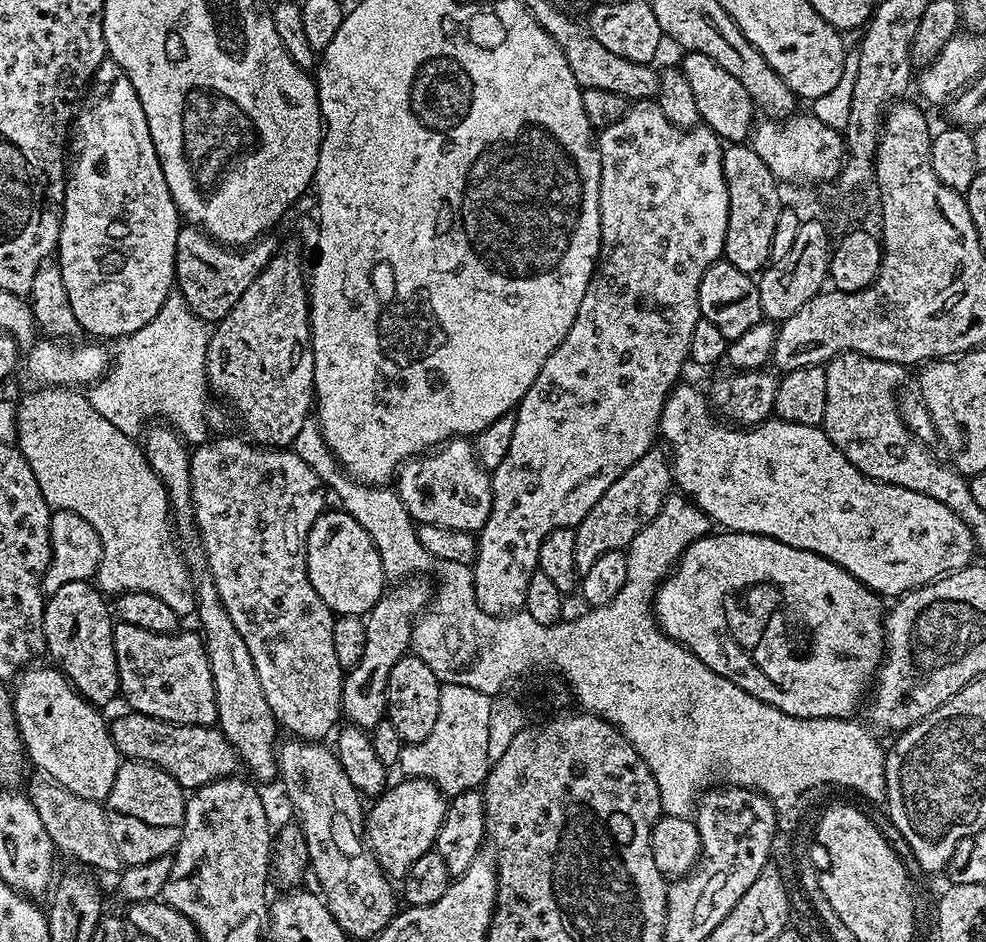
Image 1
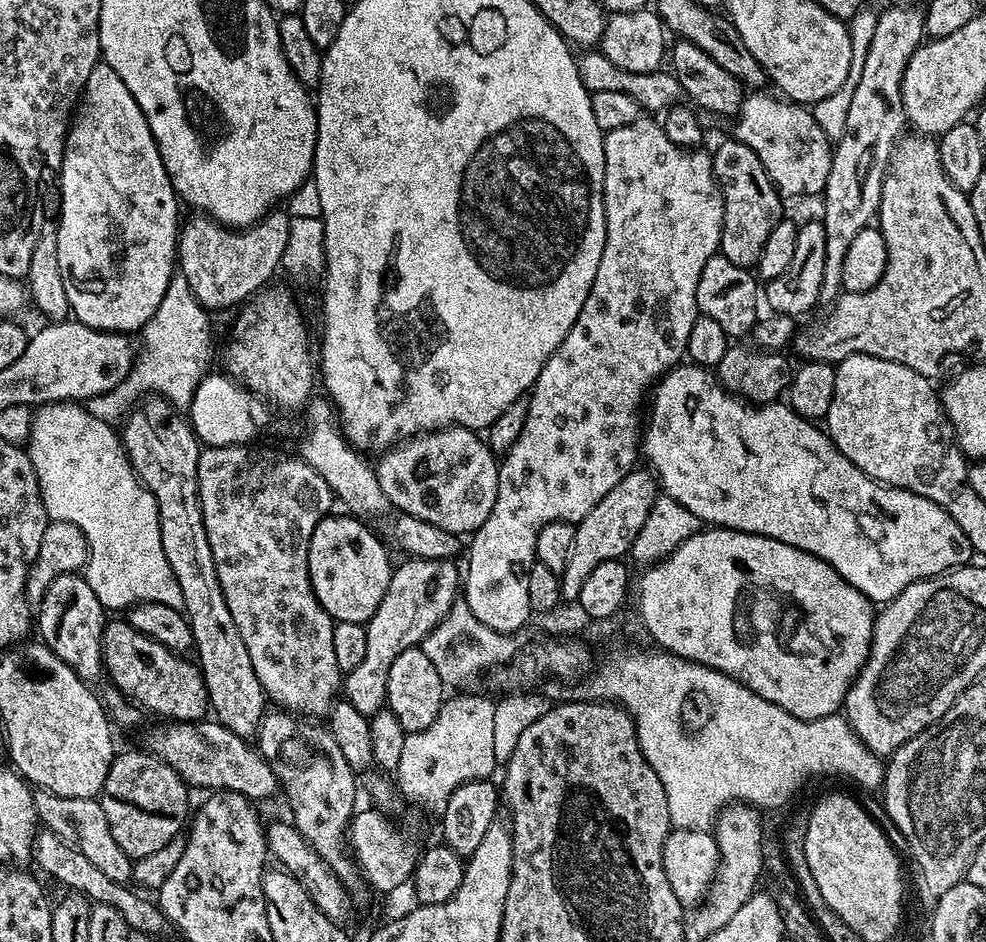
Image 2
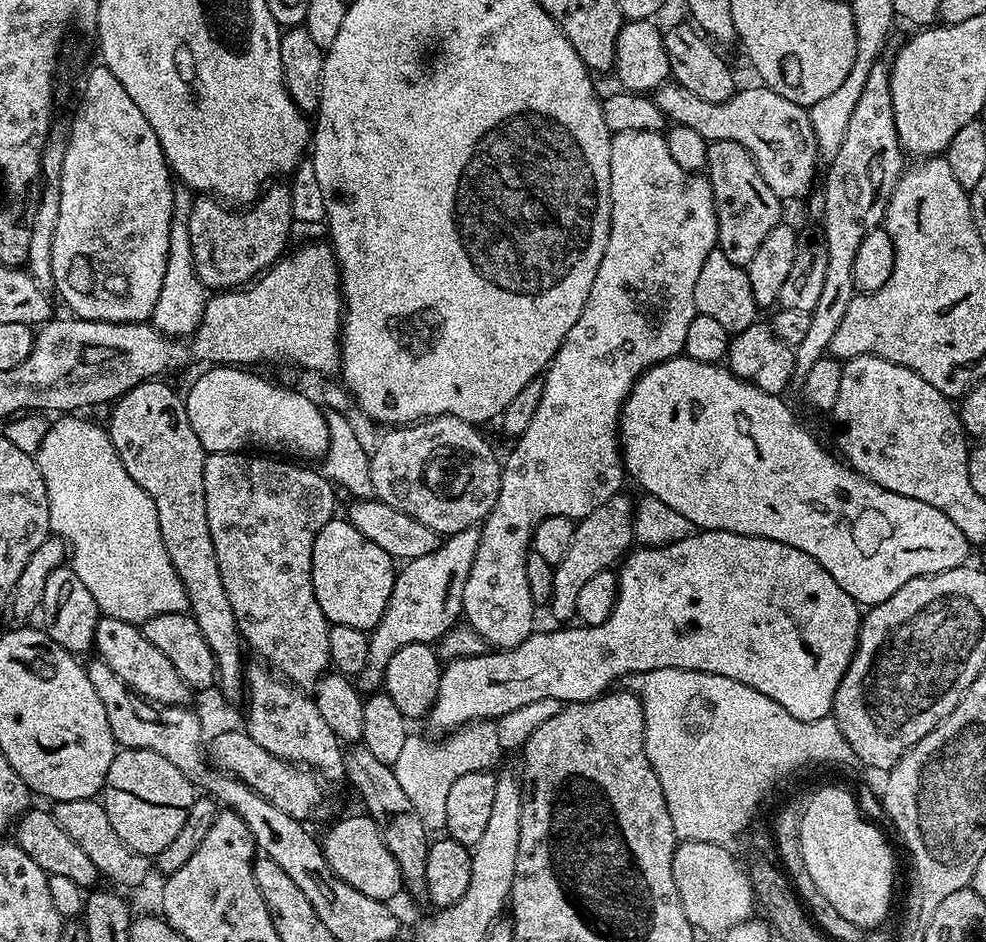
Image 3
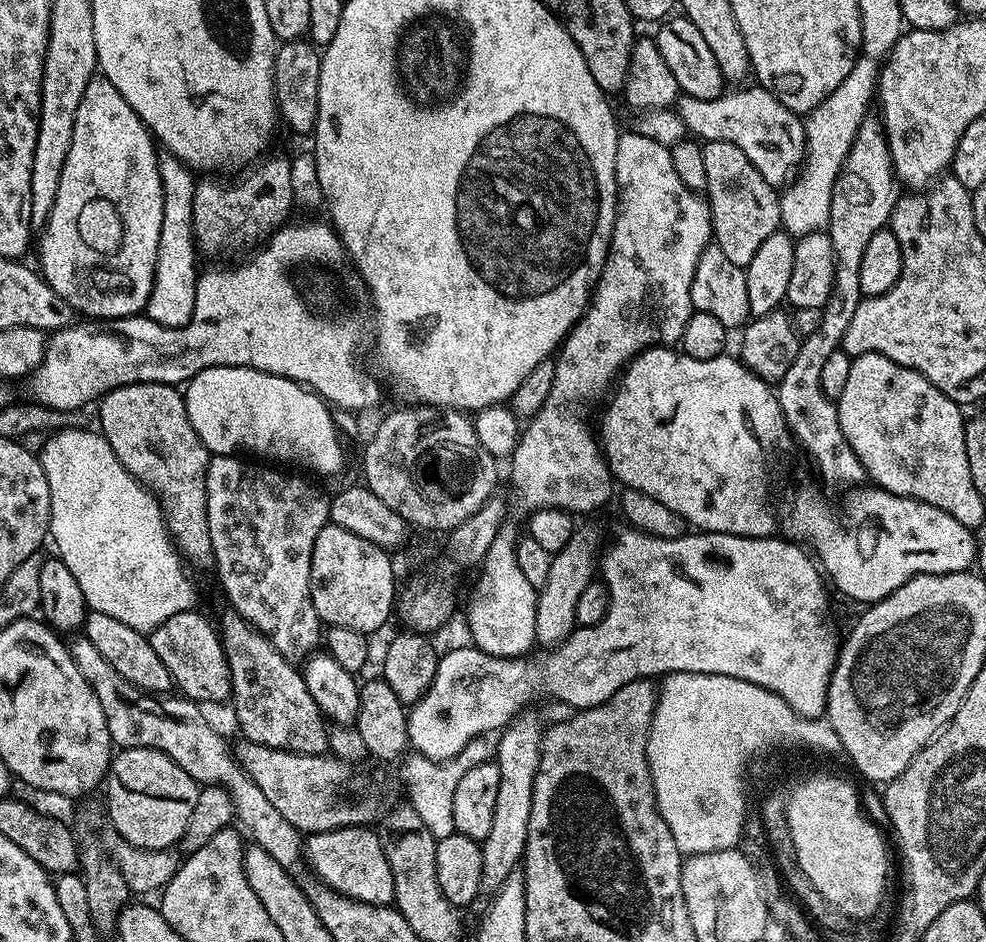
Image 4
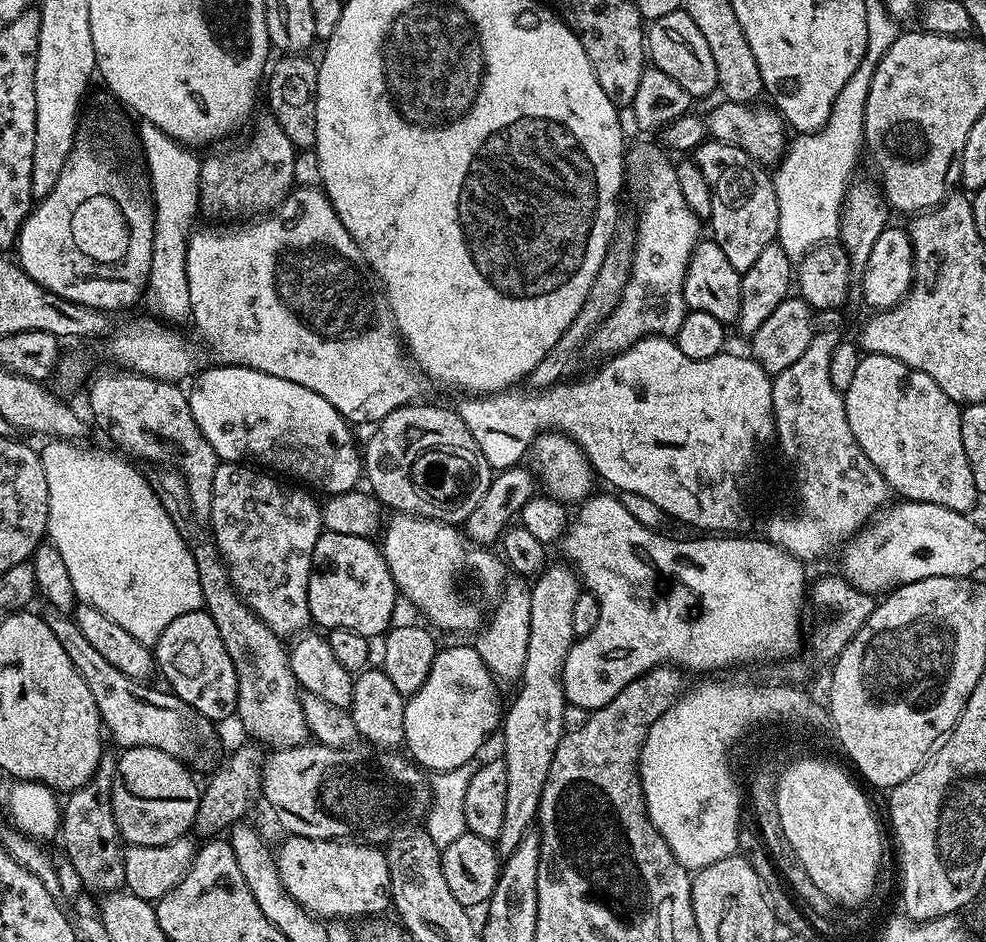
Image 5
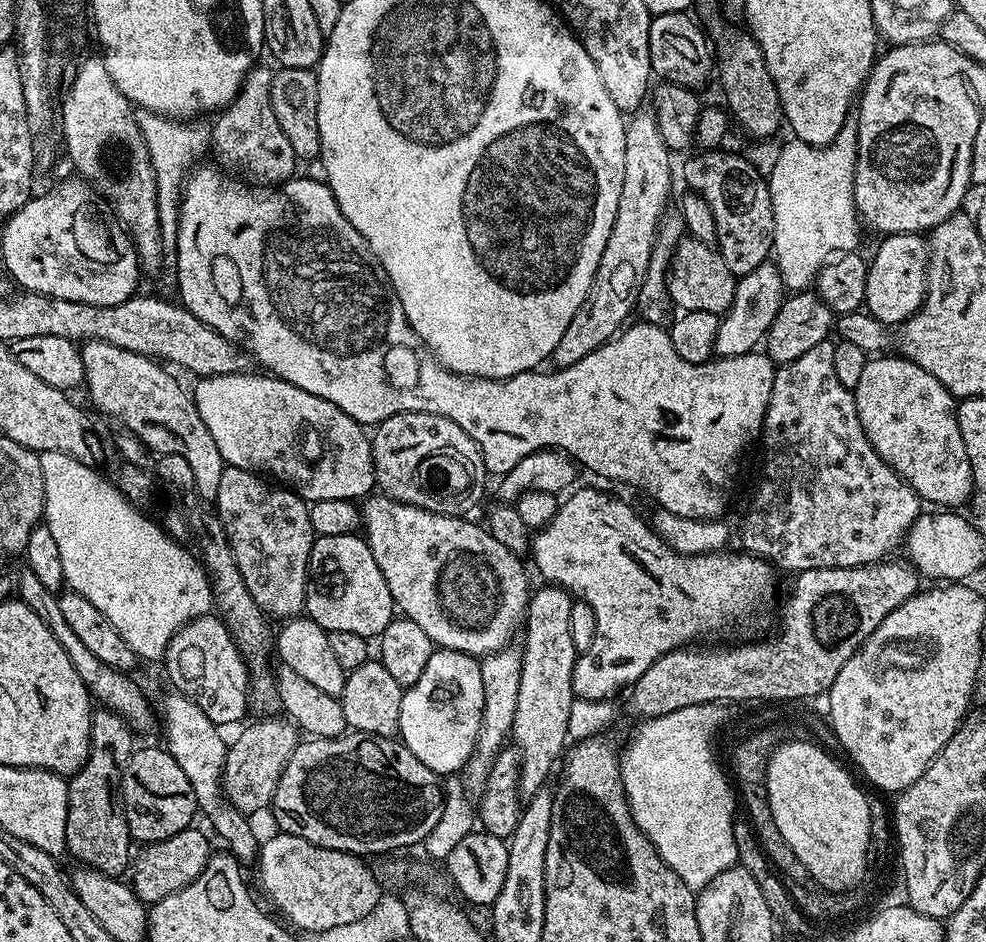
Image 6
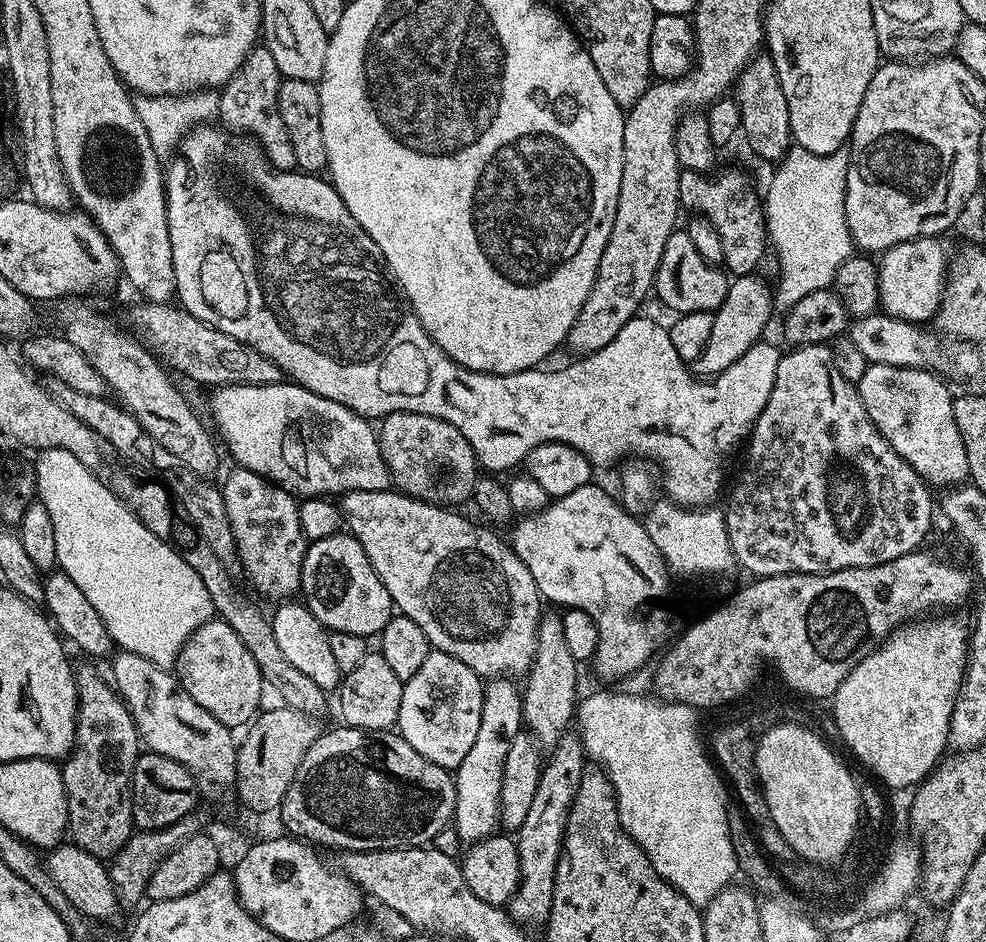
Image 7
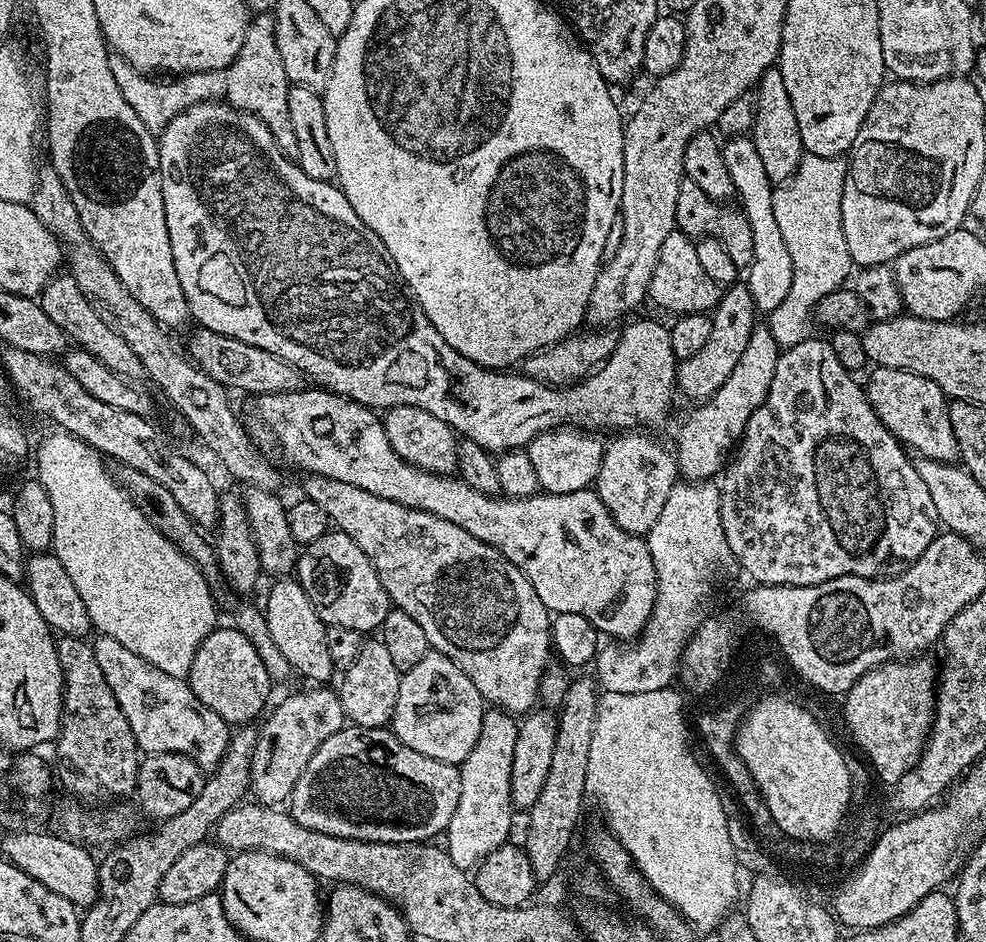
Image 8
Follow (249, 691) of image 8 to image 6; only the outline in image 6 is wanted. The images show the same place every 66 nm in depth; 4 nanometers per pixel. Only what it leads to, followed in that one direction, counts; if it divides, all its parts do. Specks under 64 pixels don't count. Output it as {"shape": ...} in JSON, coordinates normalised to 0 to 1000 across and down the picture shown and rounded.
{"shape":[[[222,653],[202,654],[184,665],[168,686],[164,708],[170,712],[173,729],[193,745],[197,745],[197,749],[201,749],[201,754],[205,754],[205,758],[209,758],[209,762],[213,762],[213,766],[217,766],[220,771],[239,769],[247,759],[253,759],[252,709],[247,706],[241,686]]]}

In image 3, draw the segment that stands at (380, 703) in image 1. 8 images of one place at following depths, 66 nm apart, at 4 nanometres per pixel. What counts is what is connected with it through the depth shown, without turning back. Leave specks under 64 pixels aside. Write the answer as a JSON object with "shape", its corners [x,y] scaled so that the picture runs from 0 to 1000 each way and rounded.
{"shape":[[[486,559],[461,565],[440,584],[440,588],[431,588],[428,592],[415,594],[403,606],[402,617],[396,626],[396,639],[391,639],[391,648],[387,652],[387,656],[375,671],[375,699],[373,706],[363,719],[363,729],[366,736],[376,737],[388,727],[391,707],[396,703],[396,699],[400,699],[400,694],[404,694],[404,690],[408,690],[408,686],[441,685],[453,671],[457,671],[459,667],[463,666],[471,648],[473,614],[477,614],[477,601],[481,601],[481,588],[485,588],[486,574]]]}

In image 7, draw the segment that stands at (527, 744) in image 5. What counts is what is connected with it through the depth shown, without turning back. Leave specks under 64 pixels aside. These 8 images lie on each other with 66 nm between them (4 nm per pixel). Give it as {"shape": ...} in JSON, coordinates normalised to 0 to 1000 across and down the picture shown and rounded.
{"shape":[[[553,649],[548,655],[540,708],[529,726],[531,769],[549,791],[565,790],[579,770],[576,768],[584,756],[584,709],[586,702],[578,694],[570,673],[570,653]]]}

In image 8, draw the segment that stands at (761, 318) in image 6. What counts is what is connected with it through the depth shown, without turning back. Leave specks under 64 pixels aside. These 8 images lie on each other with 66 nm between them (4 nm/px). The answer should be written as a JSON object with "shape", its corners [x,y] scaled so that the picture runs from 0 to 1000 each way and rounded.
{"shape":[[[746,299],[733,307],[730,318],[720,332],[720,359],[712,366],[712,372],[708,372],[708,376],[687,385],[684,408],[689,419],[691,416],[692,419],[699,420],[702,427],[713,427],[730,413],[732,406],[740,401],[744,389],[748,389],[753,375],[761,363],[761,355],[769,346],[767,331],[769,324],[765,321],[758,300]]]}

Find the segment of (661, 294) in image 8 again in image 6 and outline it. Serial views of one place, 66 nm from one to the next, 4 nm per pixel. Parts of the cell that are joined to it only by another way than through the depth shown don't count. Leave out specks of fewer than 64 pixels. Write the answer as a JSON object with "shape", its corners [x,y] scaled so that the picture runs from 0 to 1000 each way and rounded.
{"shape":[[[703,253],[691,254],[682,270],[682,279],[677,287],[677,317],[687,328],[695,331],[716,329],[730,335],[738,330],[744,321],[744,308],[747,294],[736,282],[732,270],[721,258]]]}

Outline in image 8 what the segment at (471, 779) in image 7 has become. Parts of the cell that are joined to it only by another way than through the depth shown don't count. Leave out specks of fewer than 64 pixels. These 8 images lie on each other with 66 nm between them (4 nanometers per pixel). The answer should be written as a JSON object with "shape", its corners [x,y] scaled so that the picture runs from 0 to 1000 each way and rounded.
{"shape":[[[510,754],[492,755],[485,788],[477,800],[465,812],[469,839],[465,843],[465,856],[460,868],[452,880],[452,902],[466,921],[482,923],[496,907],[516,895],[519,883],[519,844],[517,843],[517,817],[521,813],[521,788],[525,788],[527,770],[522,759]]]}

